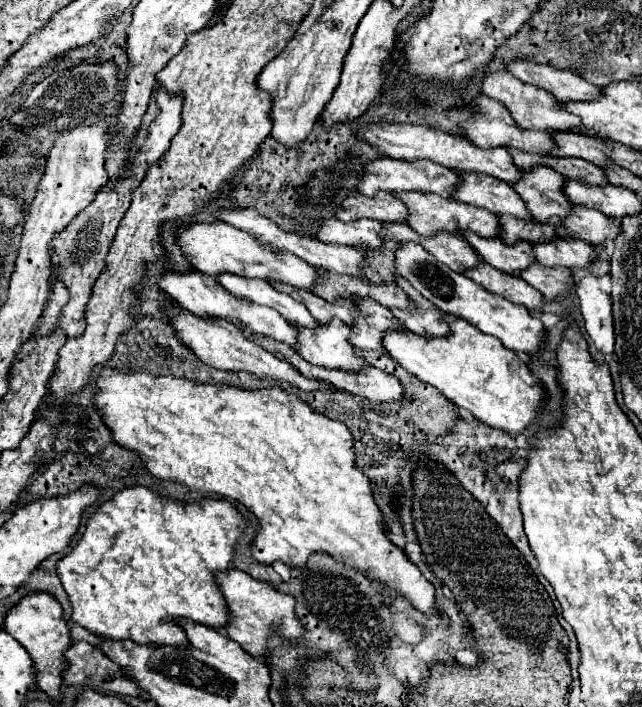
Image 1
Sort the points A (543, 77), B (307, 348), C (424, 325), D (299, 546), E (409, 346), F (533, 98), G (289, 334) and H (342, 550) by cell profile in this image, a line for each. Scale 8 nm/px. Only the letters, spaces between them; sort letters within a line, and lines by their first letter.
A
B
C
D H
E
F
G

